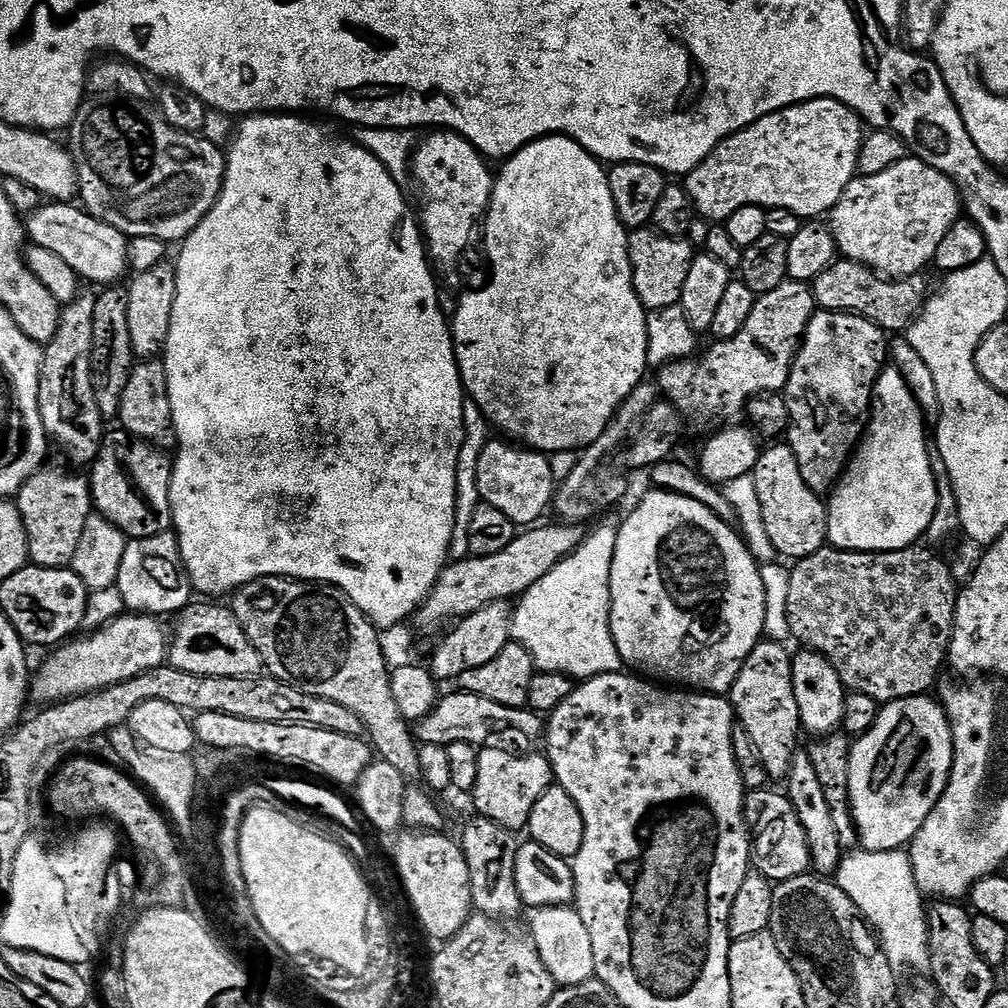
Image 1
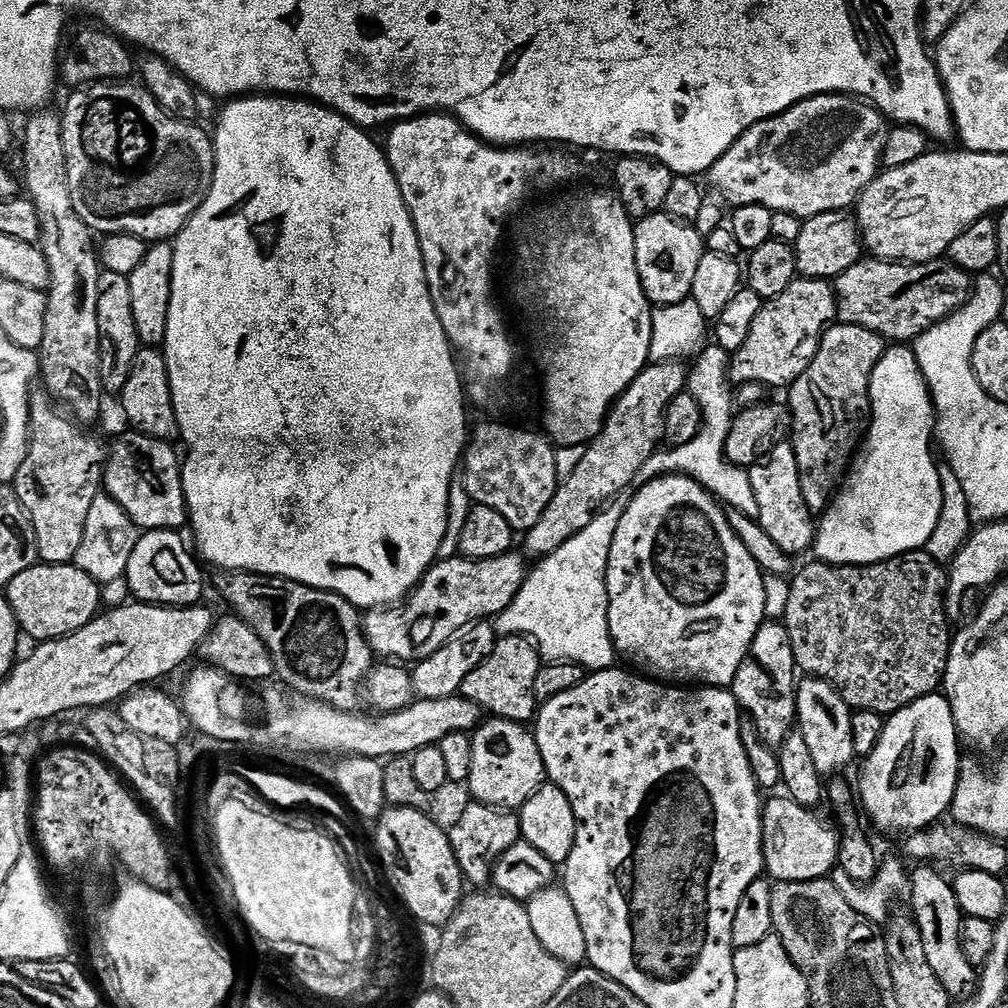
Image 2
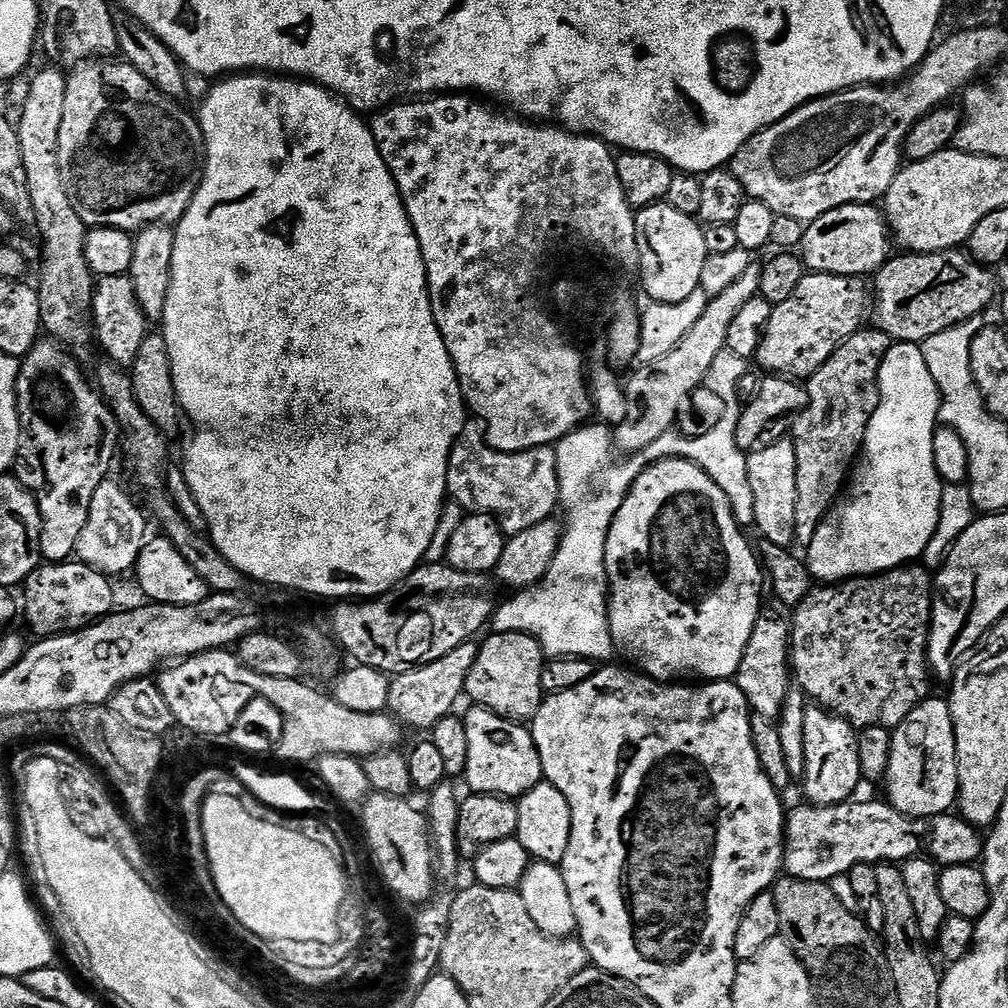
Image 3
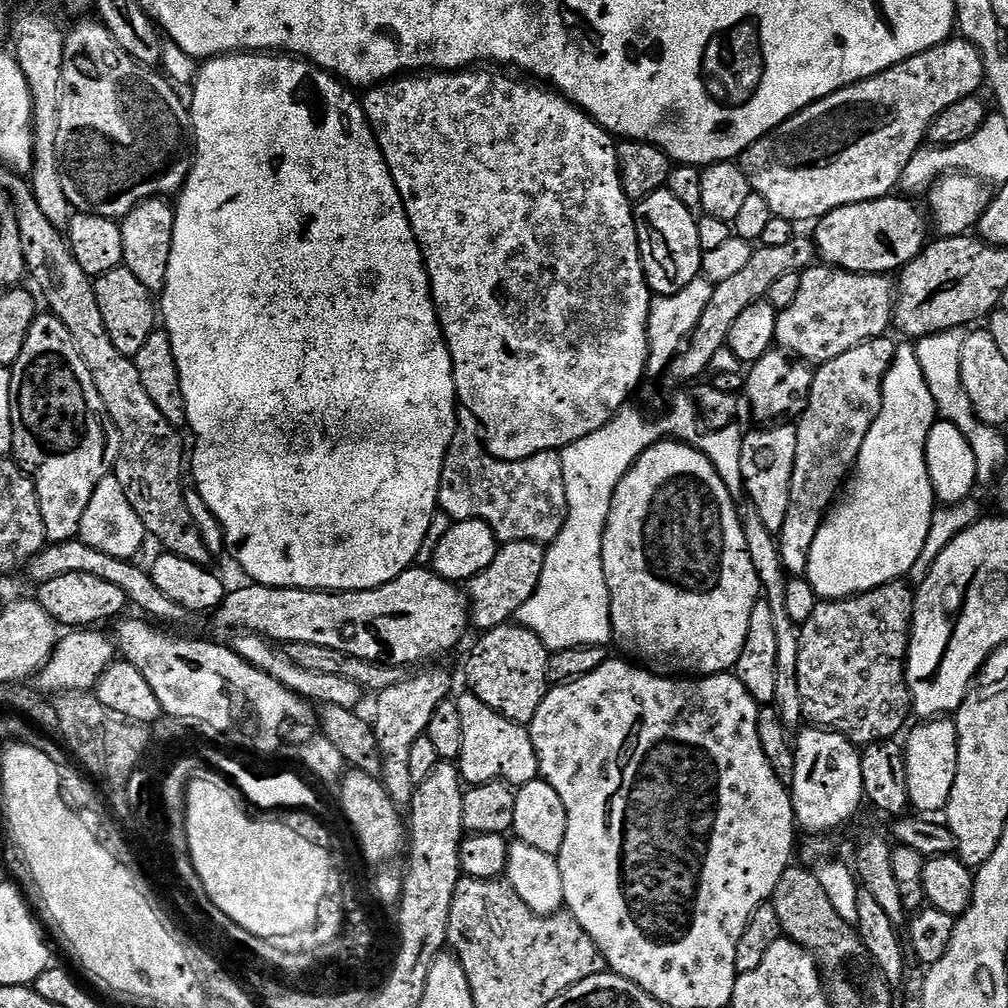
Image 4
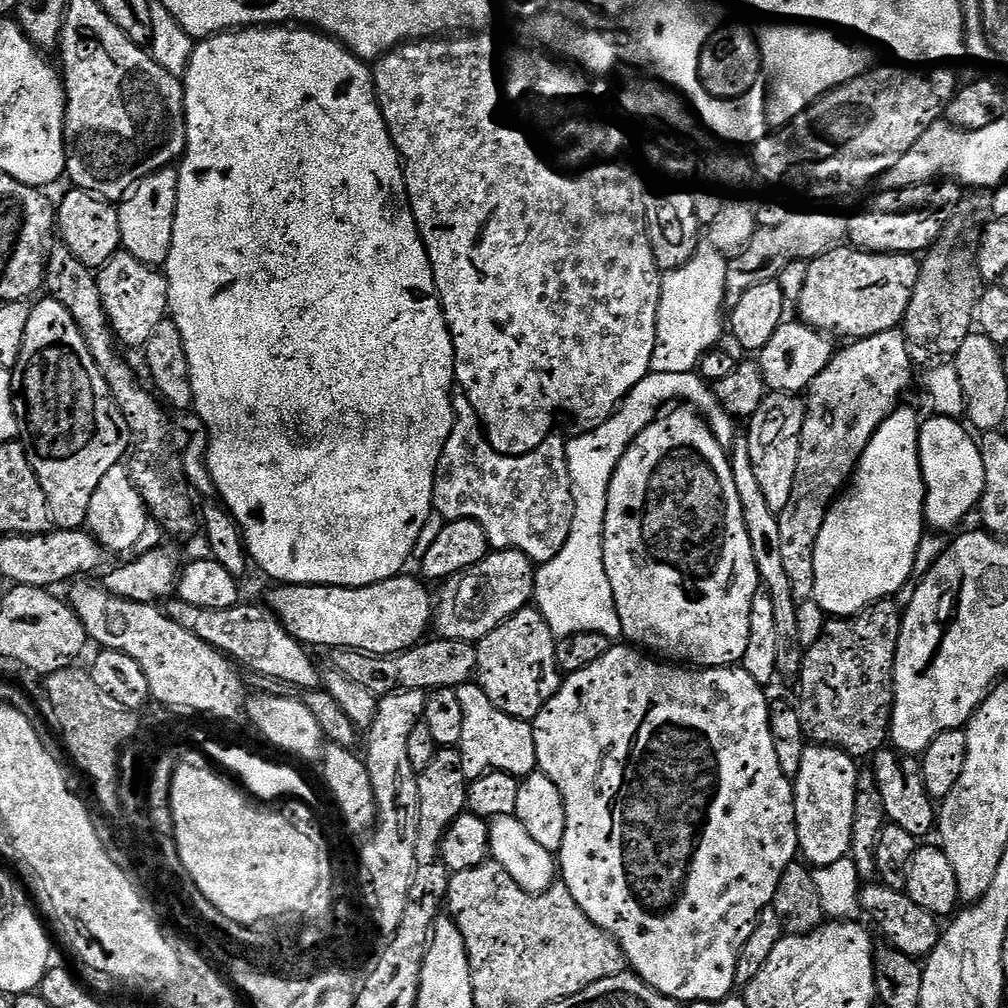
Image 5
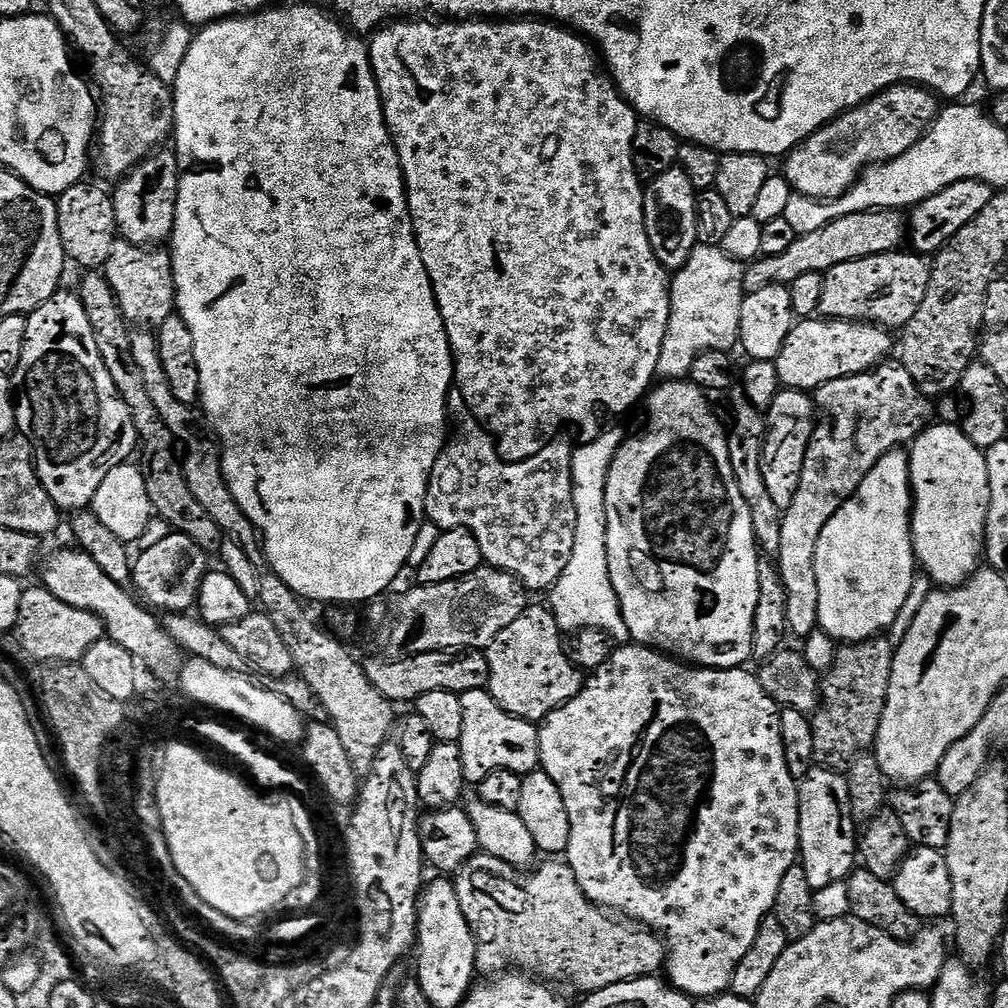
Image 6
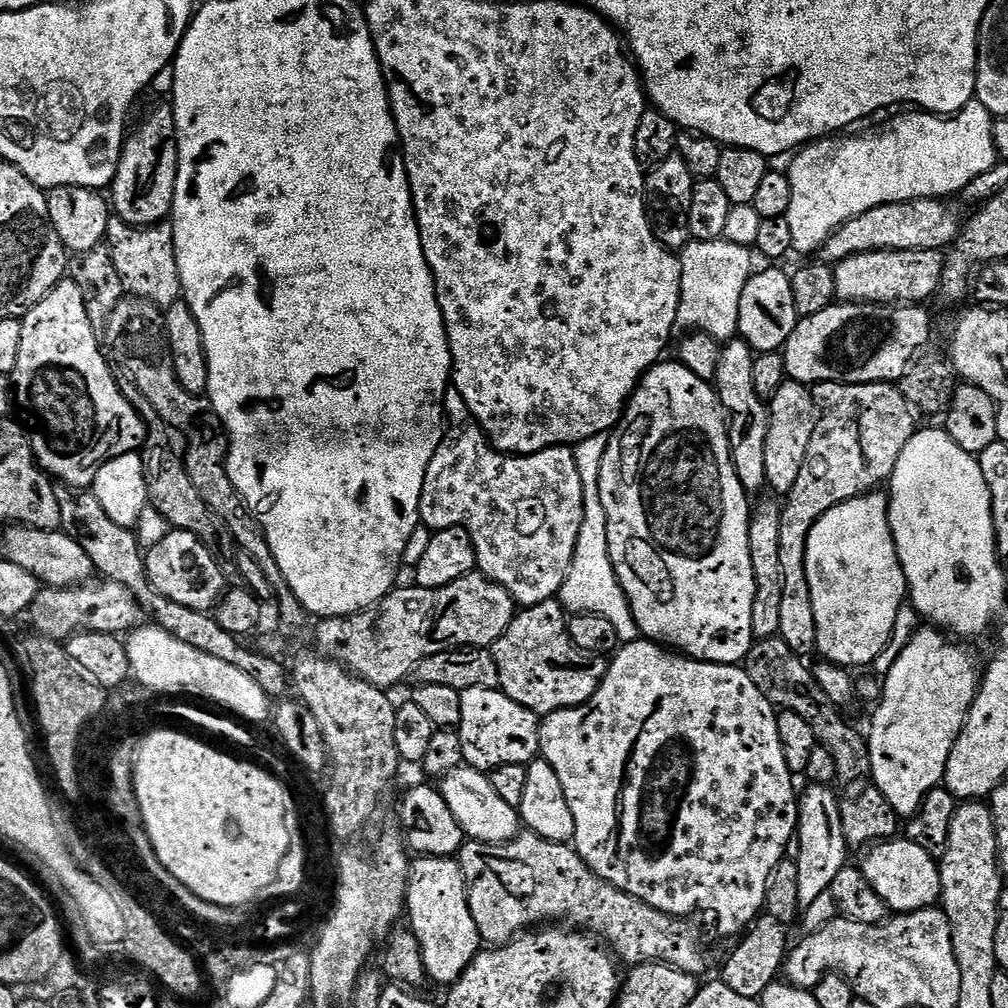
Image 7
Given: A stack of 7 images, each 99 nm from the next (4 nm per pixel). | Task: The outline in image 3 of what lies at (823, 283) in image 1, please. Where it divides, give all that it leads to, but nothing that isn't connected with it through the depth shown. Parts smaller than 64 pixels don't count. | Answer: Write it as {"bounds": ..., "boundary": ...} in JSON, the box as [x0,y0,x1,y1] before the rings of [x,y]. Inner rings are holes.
{"bounds":[870,250,998,344],"boundary":[[[964,250],[893,255],[874,274],[874,307],[870,312],[871,319],[876,319],[874,326],[894,342],[920,344],[947,328],[975,320],[998,296],[998,287],[988,272]]]}

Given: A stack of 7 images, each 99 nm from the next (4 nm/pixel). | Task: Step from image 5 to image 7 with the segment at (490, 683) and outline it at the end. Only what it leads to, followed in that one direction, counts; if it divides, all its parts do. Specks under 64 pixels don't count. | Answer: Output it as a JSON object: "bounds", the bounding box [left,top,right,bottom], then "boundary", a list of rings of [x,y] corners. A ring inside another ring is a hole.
{"bounds":[490,598,609,718],"boundary":[[[556,598],[517,611],[508,629],[496,639],[490,651],[498,666],[500,691],[514,698],[518,706],[526,706],[526,710],[535,712],[541,718],[563,708],[577,708],[578,705],[585,704],[600,688],[609,666],[605,657],[591,657],[588,653],[577,650],[568,633],[568,616],[564,606]]]}

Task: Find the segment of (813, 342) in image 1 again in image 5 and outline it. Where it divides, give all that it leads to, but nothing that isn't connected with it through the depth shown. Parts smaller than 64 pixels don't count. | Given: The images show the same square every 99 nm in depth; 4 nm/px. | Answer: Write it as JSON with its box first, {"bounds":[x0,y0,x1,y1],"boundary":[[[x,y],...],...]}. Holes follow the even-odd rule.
{"bounds":[778,331,914,598],"boundary":[[[903,331],[883,332],[849,343],[841,352],[839,349],[832,363],[826,366],[826,370],[822,370],[822,374],[818,374],[818,378],[812,380],[811,386],[806,390],[806,415],[798,450],[798,470],[794,474],[794,490],[790,494],[790,502],[786,502],[786,510],[778,514],[784,568],[798,598],[811,597],[814,590],[814,546],[818,542],[818,530],[822,530],[826,514],[851,481],[866,446],[884,425],[886,418],[903,401],[900,399],[903,398],[904,391],[912,384],[912,367],[914,361],[908,353],[908,341],[905,340]]]}

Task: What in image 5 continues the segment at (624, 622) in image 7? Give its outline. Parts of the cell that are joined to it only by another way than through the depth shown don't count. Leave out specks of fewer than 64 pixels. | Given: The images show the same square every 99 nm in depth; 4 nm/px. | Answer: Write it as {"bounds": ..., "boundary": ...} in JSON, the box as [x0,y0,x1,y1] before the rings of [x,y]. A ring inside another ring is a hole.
{"bounds":[534,374,738,642],"boundary":[[[650,374],[642,378],[642,382],[638,382],[630,394],[626,394],[620,407],[607,422],[592,432],[580,432],[572,441],[567,441],[568,469],[574,494],[574,522],[570,526],[570,538],[566,538],[566,546],[562,546],[562,550],[550,562],[536,568],[534,593],[534,607],[542,614],[542,618],[546,618],[556,637],[583,632],[597,632],[613,642],[623,637],[622,622],[618,618],[614,594],[610,590],[610,578],[606,578],[604,565],[604,523],[612,475],[628,447],[656,420],[658,410],[672,405],[696,404],[700,404],[699,415],[707,420],[714,438],[724,449],[731,449],[738,439],[737,421],[717,403],[713,389],[696,374]]]}

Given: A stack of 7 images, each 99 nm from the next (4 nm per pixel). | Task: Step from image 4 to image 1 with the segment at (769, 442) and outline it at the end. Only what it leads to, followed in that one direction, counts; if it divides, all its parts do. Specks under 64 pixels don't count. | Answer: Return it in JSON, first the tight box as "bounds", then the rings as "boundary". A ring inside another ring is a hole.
{"bounds":[752,442,828,562],"boundary":[[[780,442],[773,448],[765,447],[752,473],[754,486],[758,486],[758,503],[762,506],[762,522],[766,522],[766,534],[781,557],[789,556],[792,562],[804,560],[819,548],[825,547],[828,538],[828,506],[815,492],[806,486],[802,470],[798,470],[798,458],[794,458],[787,443]]]}

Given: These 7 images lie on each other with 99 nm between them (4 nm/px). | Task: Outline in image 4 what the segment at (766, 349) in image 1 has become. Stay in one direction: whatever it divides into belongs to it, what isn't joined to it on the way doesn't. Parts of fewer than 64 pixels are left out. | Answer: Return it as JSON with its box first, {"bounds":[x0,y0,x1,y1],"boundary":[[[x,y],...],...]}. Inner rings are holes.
{"bounds":[776,266,898,366],"boundary":[[[813,266],[800,273],[798,294],[776,317],[776,344],[783,351],[819,366],[846,354],[864,340],[883,336],[894,324],[898,288],[893,277],[874,272],[847,272],[831,266]]]}

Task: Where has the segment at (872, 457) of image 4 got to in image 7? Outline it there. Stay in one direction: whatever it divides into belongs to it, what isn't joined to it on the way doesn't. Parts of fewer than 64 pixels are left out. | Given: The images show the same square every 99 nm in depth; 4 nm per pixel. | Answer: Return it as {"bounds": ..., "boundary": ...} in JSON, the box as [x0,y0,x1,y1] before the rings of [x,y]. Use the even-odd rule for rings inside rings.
{"bounds":[806,490,908,670],"boundary":[[[873,490],[856,496],[853,500],[843,500],[838,506],[831,508],[810,530],[808,541],[806,542],[806,578],[810,586],[810,602],[814,602],[814,622],[816,623],[816,652],[819,653],[827,663],[838,664],[842,668],[857,670],[863,664],[872,666],[884,648],[887,647],[892,638],[892,631],[895,628],[895,618],[898,616],[900,607],[906,604],[908,595],[908,583],[906,574],[900,565],[898,550],[894,546],[894,538],[890,530],[888,521],[888,496],[880,490]]]}

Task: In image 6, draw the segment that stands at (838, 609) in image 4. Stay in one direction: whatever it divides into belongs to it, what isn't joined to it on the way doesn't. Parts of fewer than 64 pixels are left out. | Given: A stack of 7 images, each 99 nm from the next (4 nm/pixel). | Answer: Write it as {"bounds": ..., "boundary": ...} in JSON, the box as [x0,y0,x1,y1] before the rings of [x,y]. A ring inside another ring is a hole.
{"bounds":[811,638,894,766],"boundary":[[[873,638],[860,644],[837,647],[836,657],[820,681],[820,704],[811,713],[814,754],[824,766],[847,765],[852,757],[869,751],[876,743],[876,727],[890,690],[894,644],[891,639]]]}

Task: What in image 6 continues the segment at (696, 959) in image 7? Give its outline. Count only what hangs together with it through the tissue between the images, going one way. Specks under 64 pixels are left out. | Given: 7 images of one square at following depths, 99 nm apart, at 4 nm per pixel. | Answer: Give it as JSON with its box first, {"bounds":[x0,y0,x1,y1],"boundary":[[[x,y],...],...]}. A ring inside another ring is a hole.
{"bounds":[455,854,666,994],"boundary":[[[477,854],[455,873],[458,906],[462,906],[462,914],[466,914],[476,939],[476,967],[481,973],[499,974],[511,968],[549,972],[573,980],[587,994],[640,976],[656,976],[659,968],[661,971],[665,967],[666,945],[659,932],[639,920],[595,904],[582,890],[568,863],[560,858],[545,860],[548,860],[545,864],[537,863],[531,870],[525,870],[507,864],[502,858]]]}

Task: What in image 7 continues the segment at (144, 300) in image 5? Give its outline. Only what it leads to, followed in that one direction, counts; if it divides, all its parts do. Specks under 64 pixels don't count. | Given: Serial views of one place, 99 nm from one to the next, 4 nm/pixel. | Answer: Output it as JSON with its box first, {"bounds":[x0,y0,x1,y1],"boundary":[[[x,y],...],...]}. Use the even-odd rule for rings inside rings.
{"bounds":[106,219,181,310],"boundary":[[[109,219],[106,247],[114,258],[118,278],[122,278],[122,286],[129,297],[149,300],[161,310],[181,303],[178,258],[174,250],[171,223],[161,222],[150,228],[135,228],[132,224],[127,224],[125,220]]]}

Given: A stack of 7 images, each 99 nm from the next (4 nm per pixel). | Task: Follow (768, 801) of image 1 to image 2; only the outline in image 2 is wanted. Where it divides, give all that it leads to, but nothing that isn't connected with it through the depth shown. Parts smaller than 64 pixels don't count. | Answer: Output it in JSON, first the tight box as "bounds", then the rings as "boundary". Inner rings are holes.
{"bounds":[762,794,840,882],"boundary":[[[776,794],[772,801],[763,805],[764,821],[762,834],[764,835],[764,870],[773,881],[806,882],[807,880],[823,880],[829,875],[831,868],[835,869],[840,855],[840,837],[837,829],[831,823],[827,824],[811,808],[803,808],[798,802],[789,800],[787,795]]]}

